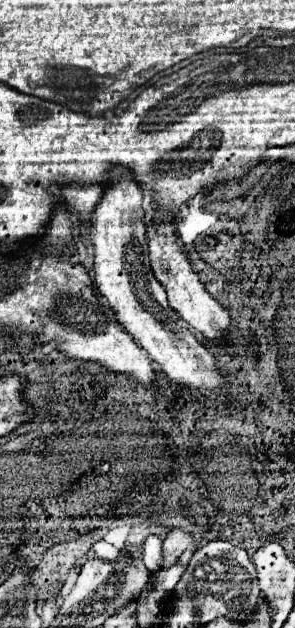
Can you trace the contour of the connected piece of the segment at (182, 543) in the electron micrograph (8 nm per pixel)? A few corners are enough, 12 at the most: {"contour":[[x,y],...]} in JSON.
{"contour":[[170,530],[162,544],[160,568],[170,568],[194,538]]}

